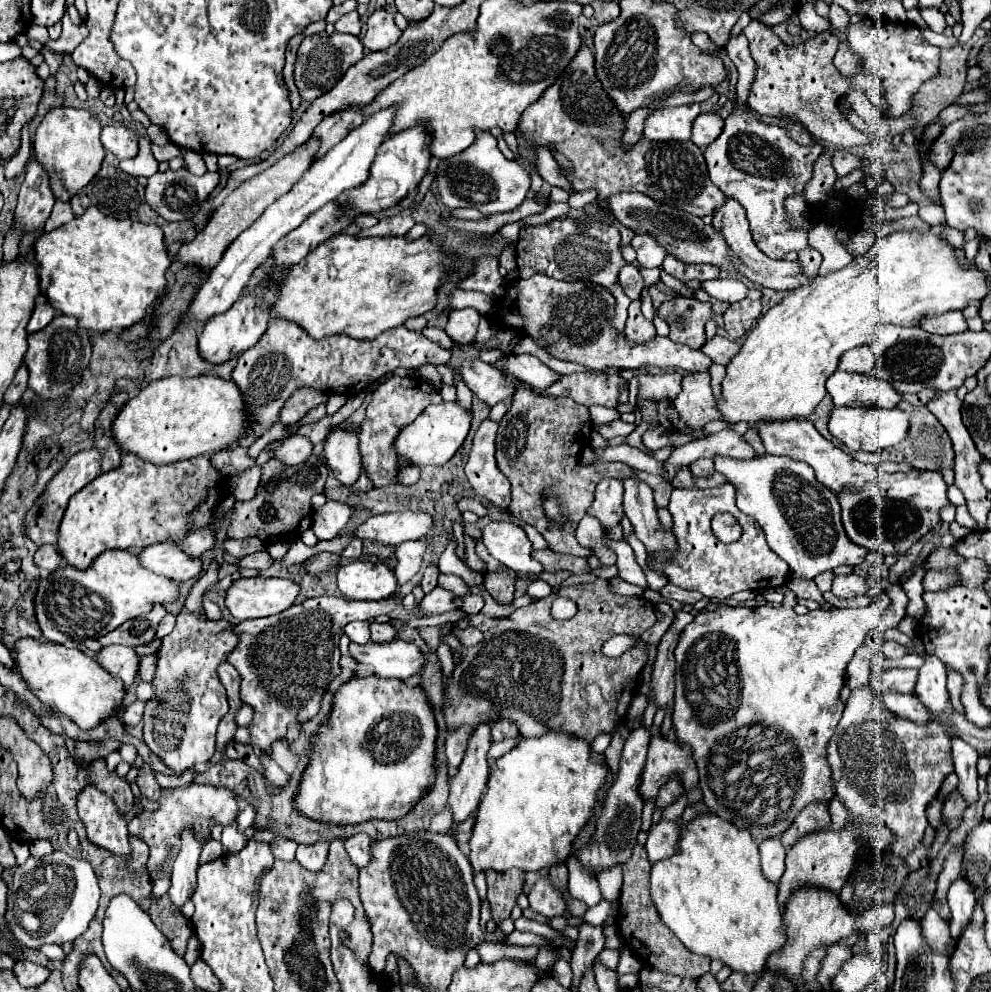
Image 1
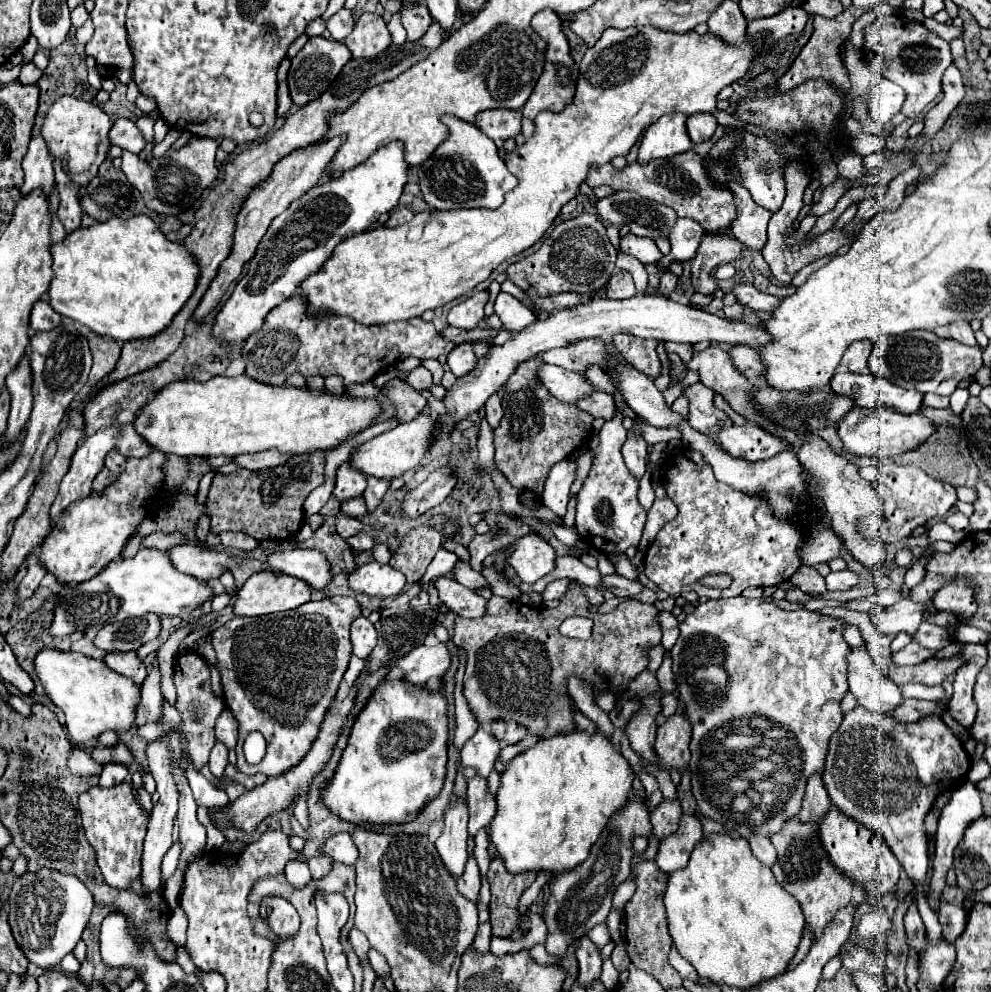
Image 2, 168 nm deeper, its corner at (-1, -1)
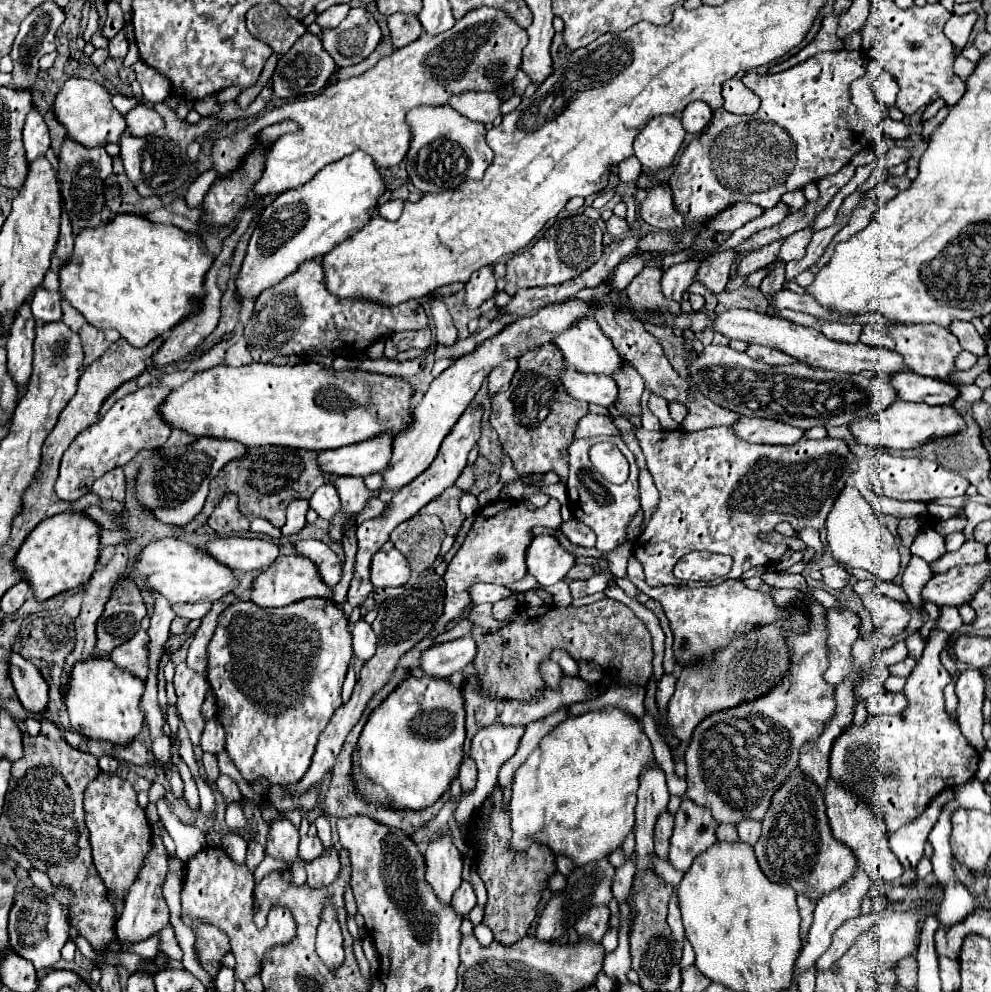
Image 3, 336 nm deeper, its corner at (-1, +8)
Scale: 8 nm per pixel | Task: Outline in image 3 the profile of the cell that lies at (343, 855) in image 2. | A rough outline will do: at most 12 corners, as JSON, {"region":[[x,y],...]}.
{"region":[[304,836],[298,846],[300,860],[322,856],[318,836]]}

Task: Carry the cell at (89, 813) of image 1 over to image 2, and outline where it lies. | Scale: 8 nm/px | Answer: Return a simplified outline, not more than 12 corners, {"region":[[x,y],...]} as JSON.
{"region":[[126,781],[80,795],[106,883],[140,875],[146,815]]}

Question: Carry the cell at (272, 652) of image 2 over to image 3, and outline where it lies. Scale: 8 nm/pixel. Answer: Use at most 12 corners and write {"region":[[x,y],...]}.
{"region":[[330,600],[234,602],[208,652],[242,778],[296,784],[342,706]]}

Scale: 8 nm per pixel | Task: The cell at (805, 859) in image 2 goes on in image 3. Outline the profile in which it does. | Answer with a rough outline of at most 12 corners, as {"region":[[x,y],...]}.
{"region":[[798,768],[754,852],[812,902],[852,878],[822,790]]}

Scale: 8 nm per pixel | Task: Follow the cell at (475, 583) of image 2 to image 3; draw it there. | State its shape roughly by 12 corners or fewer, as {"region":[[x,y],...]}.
{"region":[[496,500],[478,510],[446,568],[444,614],[460,618],[470,586],[526,576],[534,526],[560,528],[560,504]]}

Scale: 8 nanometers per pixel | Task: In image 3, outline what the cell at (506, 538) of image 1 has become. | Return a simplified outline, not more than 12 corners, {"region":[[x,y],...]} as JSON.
{"region":[[536,536],[526,554],[540,586],[564,580],[576,556],[552,536]]}

